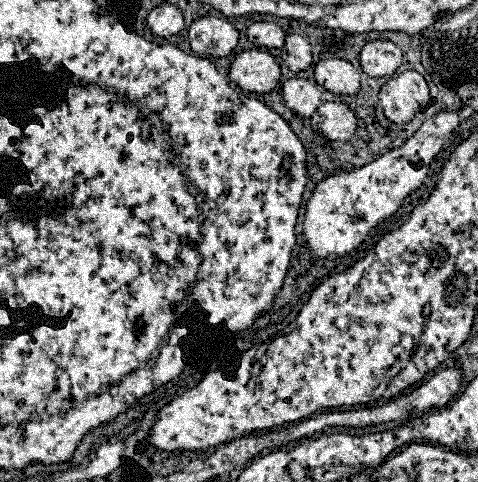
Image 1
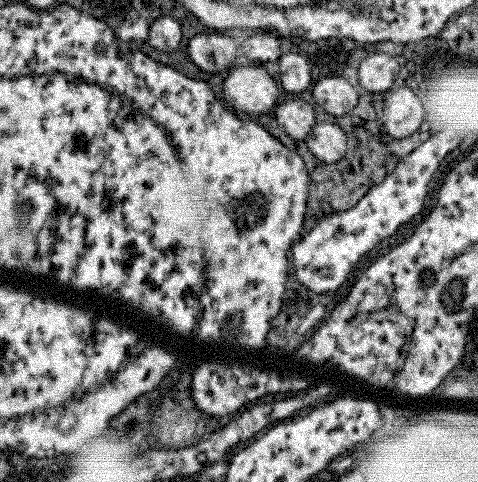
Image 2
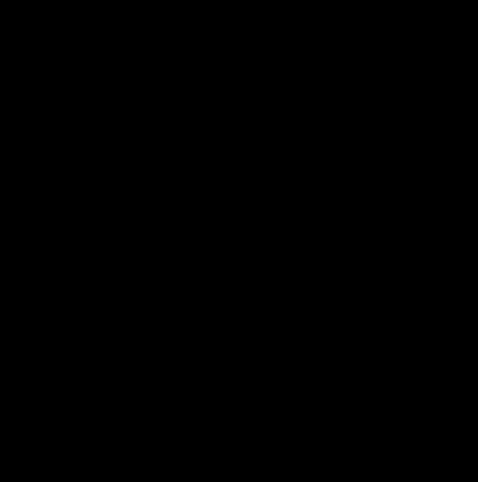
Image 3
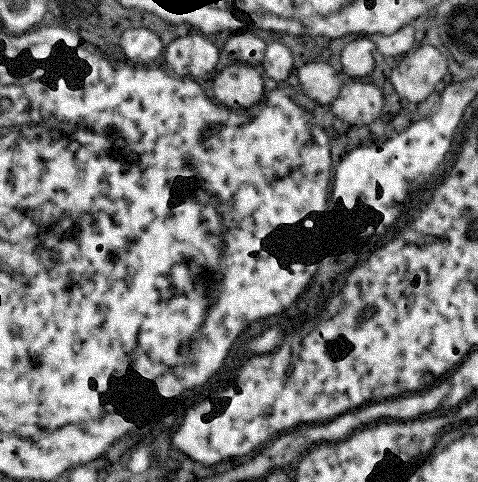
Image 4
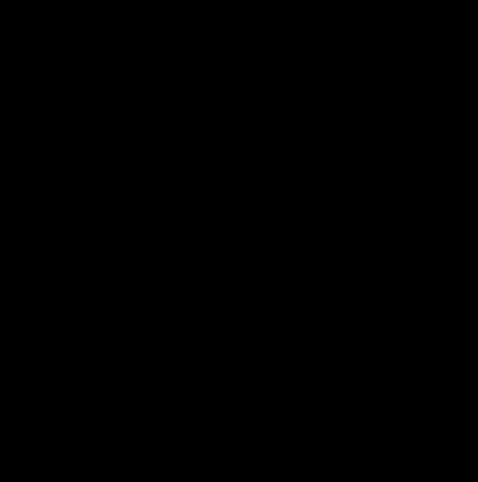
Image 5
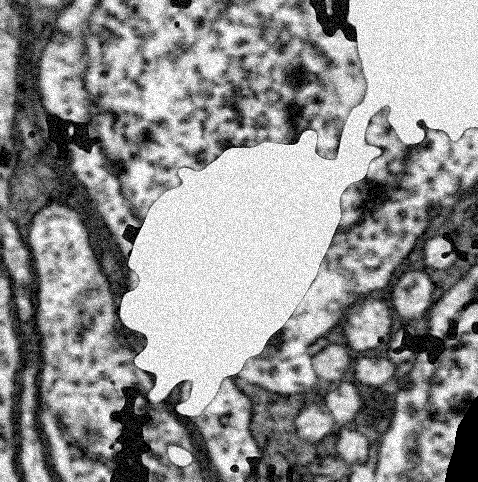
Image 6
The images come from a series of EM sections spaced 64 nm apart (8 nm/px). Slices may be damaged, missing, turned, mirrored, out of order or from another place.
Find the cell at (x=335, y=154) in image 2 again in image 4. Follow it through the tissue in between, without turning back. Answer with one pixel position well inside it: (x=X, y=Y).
(x=360, y=104)

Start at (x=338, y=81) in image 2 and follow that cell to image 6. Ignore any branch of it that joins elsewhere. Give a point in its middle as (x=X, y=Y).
(x=339, y=407)

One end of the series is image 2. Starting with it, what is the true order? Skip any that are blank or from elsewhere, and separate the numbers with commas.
2, 6, 1, 4

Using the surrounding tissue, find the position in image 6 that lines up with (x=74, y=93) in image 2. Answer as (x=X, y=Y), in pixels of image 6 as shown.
(x=402, y=151)

